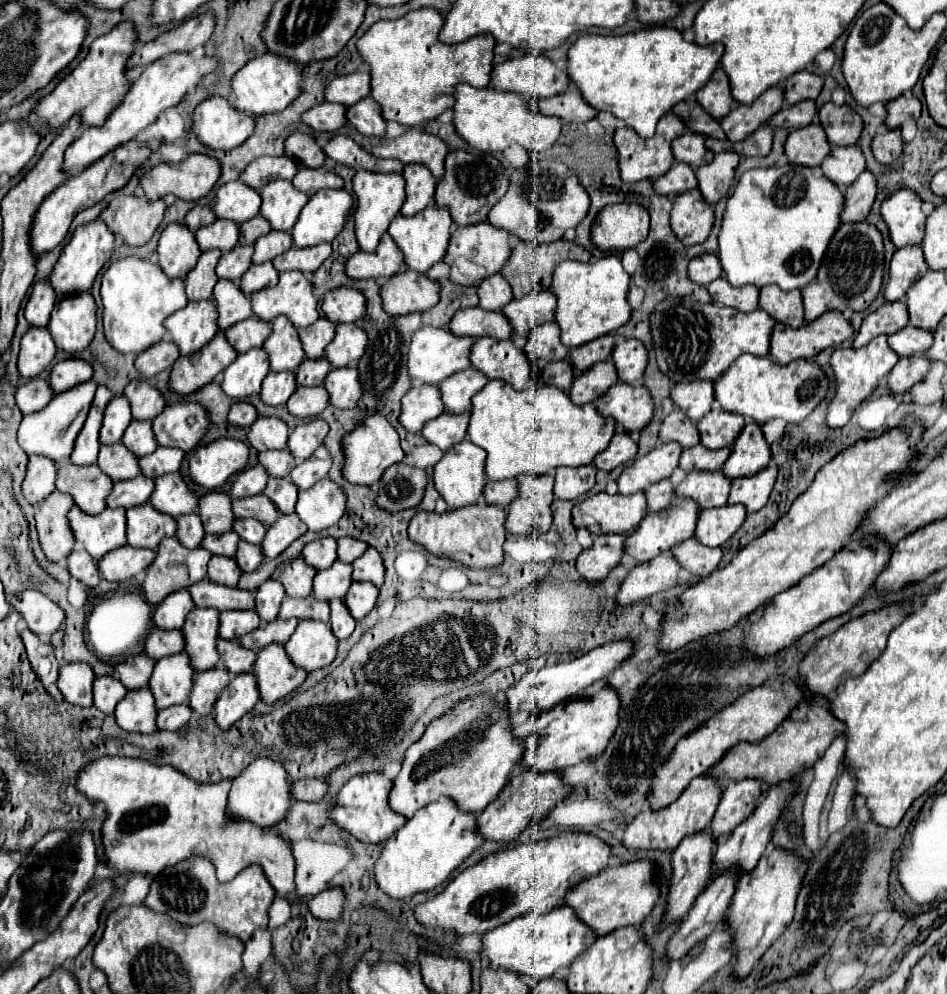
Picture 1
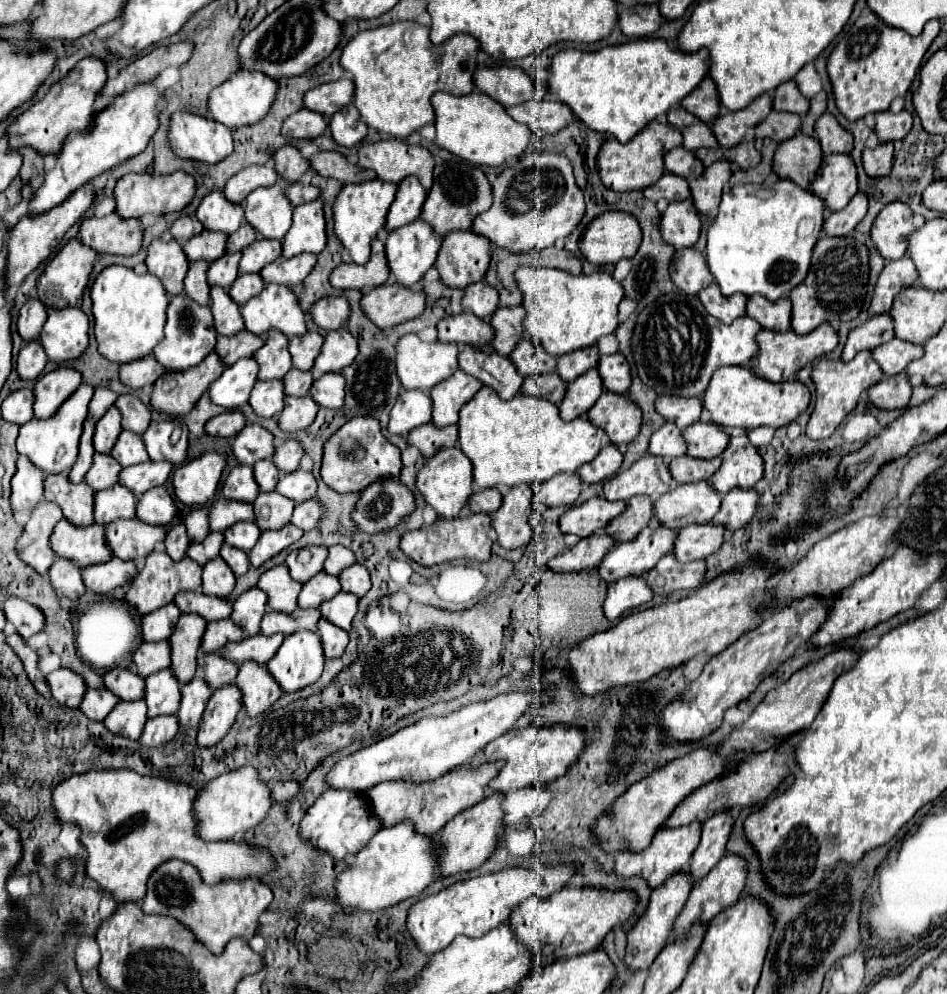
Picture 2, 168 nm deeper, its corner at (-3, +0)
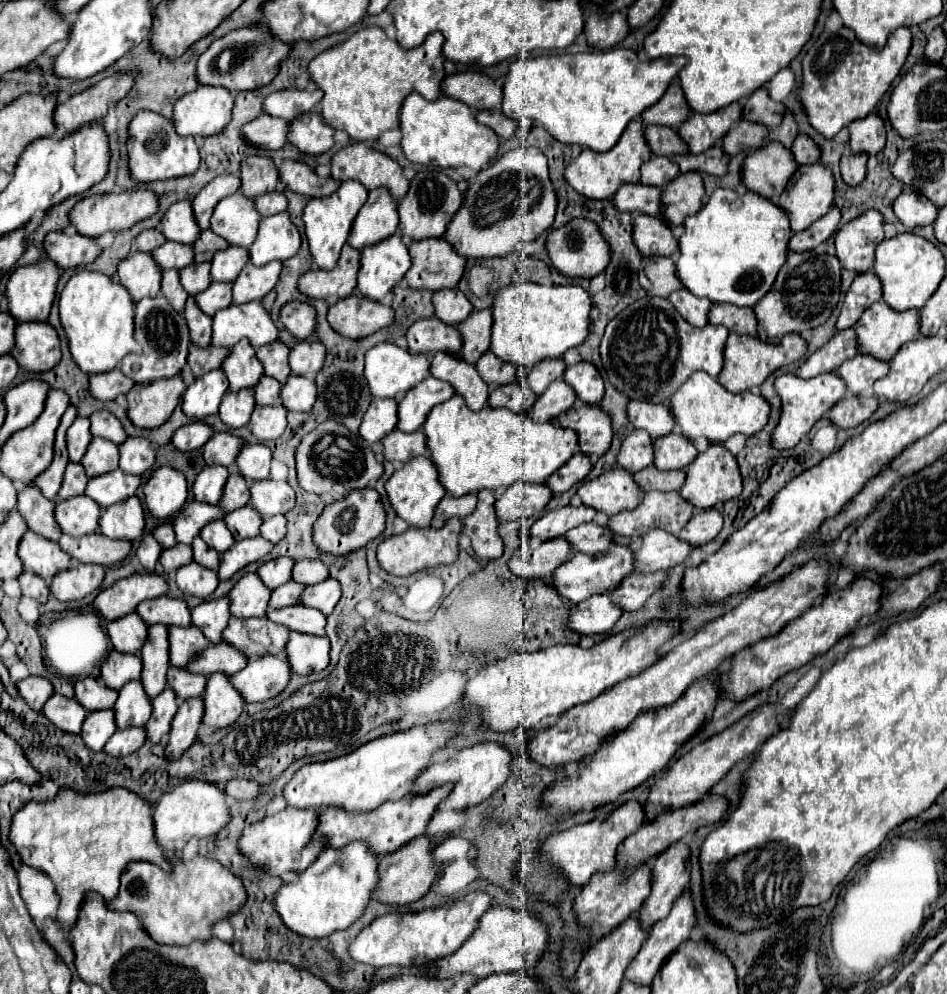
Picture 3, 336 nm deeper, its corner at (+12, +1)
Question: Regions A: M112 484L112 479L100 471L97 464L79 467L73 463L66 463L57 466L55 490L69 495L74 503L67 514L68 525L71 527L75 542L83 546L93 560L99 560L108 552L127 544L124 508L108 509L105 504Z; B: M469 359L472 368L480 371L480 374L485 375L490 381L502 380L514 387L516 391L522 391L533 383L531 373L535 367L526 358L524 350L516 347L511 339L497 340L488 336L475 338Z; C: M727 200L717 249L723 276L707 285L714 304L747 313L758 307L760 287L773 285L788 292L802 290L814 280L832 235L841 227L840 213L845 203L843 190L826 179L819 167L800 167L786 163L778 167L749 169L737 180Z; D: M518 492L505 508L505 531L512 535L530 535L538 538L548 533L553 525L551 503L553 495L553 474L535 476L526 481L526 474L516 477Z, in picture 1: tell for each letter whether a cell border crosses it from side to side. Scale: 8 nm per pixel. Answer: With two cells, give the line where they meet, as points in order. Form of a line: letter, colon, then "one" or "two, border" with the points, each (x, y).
A: two, border (74, 506), (79, 507), (88, 514), (97, 514), (104, 508), (107, 508)
B: one
C: two, border (723, 275), (733, 286), (753, 285), (758, 288)
D: one

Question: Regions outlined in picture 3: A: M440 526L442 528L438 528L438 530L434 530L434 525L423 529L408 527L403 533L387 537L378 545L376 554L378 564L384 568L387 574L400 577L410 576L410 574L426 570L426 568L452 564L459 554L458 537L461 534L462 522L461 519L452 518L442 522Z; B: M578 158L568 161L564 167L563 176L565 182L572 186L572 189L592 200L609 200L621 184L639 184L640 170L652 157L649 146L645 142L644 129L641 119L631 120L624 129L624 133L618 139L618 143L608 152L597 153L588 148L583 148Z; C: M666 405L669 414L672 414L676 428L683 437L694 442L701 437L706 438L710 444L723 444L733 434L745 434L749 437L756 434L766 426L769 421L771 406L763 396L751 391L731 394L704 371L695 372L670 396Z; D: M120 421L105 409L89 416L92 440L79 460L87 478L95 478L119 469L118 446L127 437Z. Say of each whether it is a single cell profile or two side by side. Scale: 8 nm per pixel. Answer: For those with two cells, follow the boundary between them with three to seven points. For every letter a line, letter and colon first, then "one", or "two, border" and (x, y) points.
A: one
B: one
C: one
D: two, border (92, 437), (102, 437), (118, 445)

